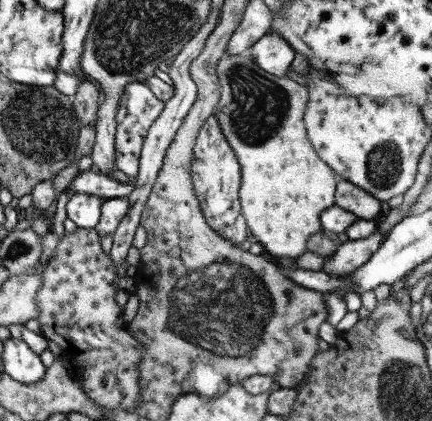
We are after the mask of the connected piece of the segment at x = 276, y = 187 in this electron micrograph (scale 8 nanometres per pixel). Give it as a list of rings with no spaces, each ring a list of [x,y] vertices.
[[[226,53],[218,65],[216,75],[220,82],[220,99],[214,116],[218,118],[222,132],[240,162],[241,180],[239,201],[241,213],[253,241],[262,245],[271,256],[282,262],[297,261],[307,253],[310,236],[322,231],[320,215],[335,205],[338,175],[324,163],[308,139],[304,114],[308,104],[308,89],[296,81],[278,78],[258,67],[250,53],[240,55]]]

